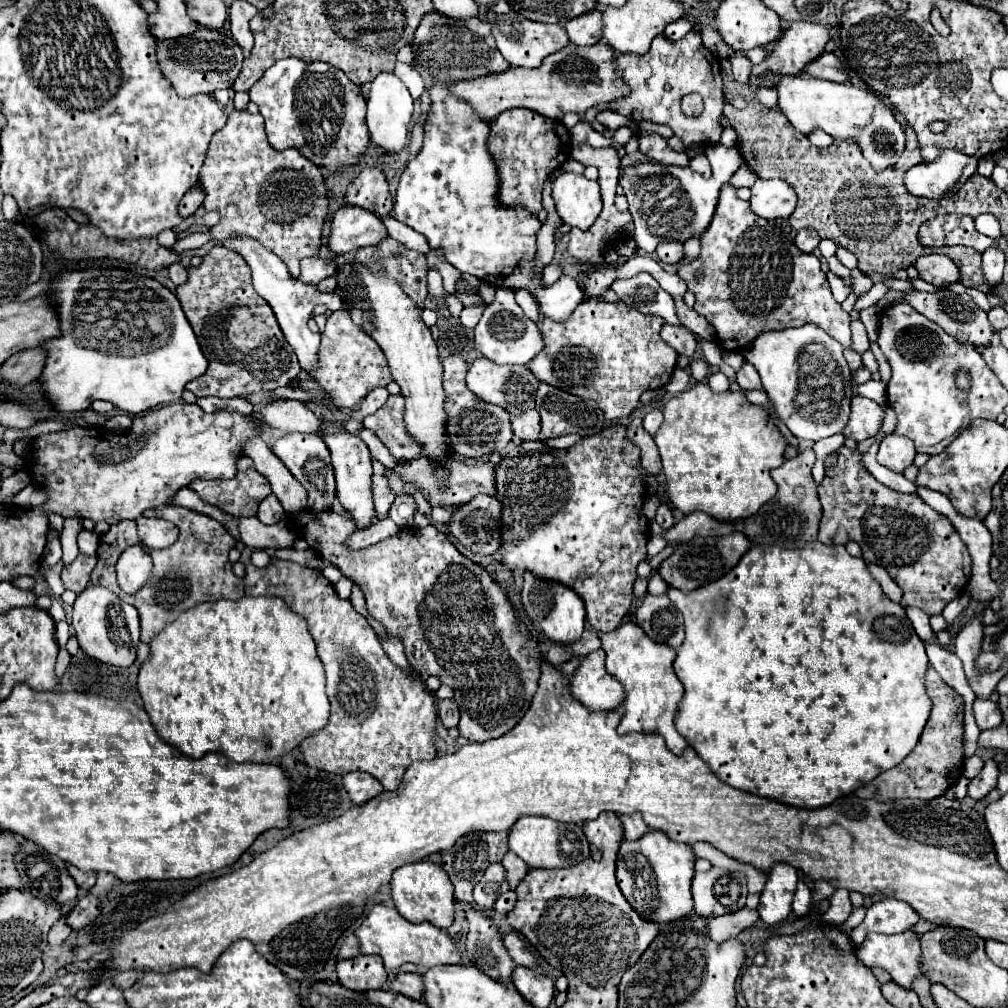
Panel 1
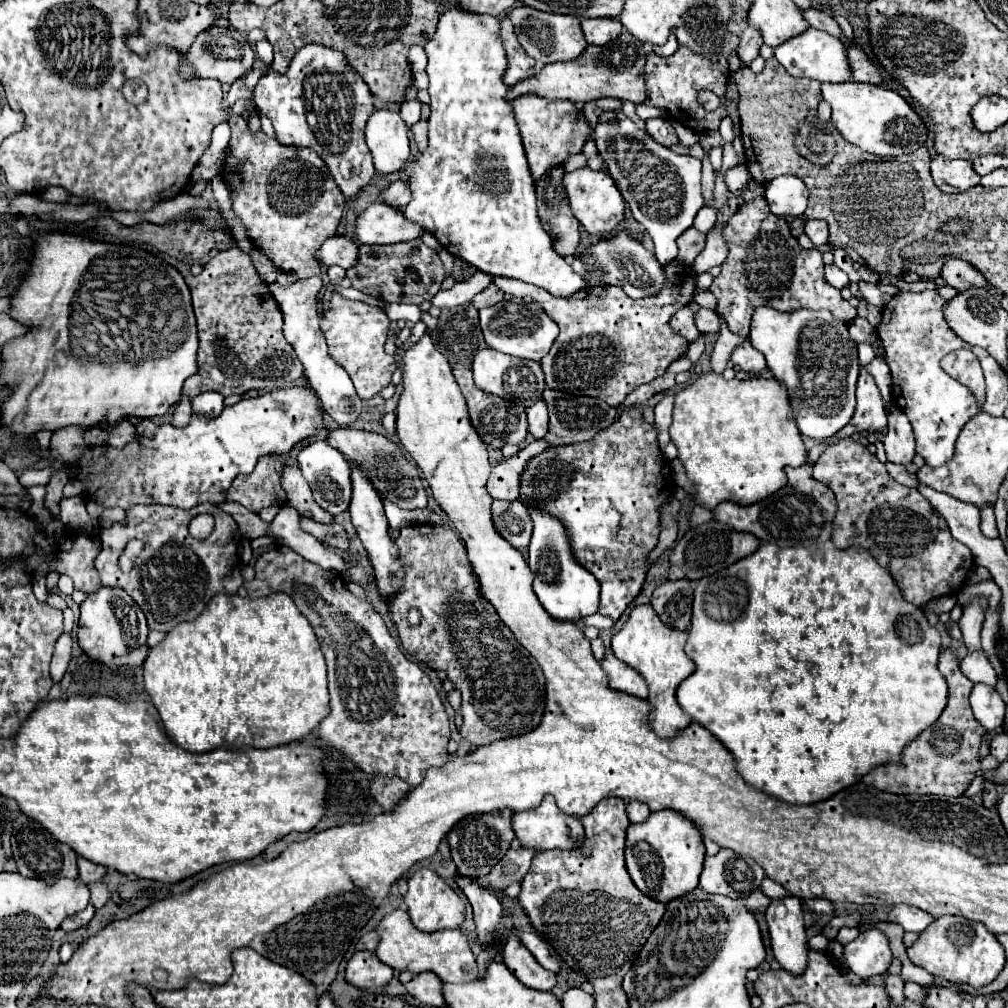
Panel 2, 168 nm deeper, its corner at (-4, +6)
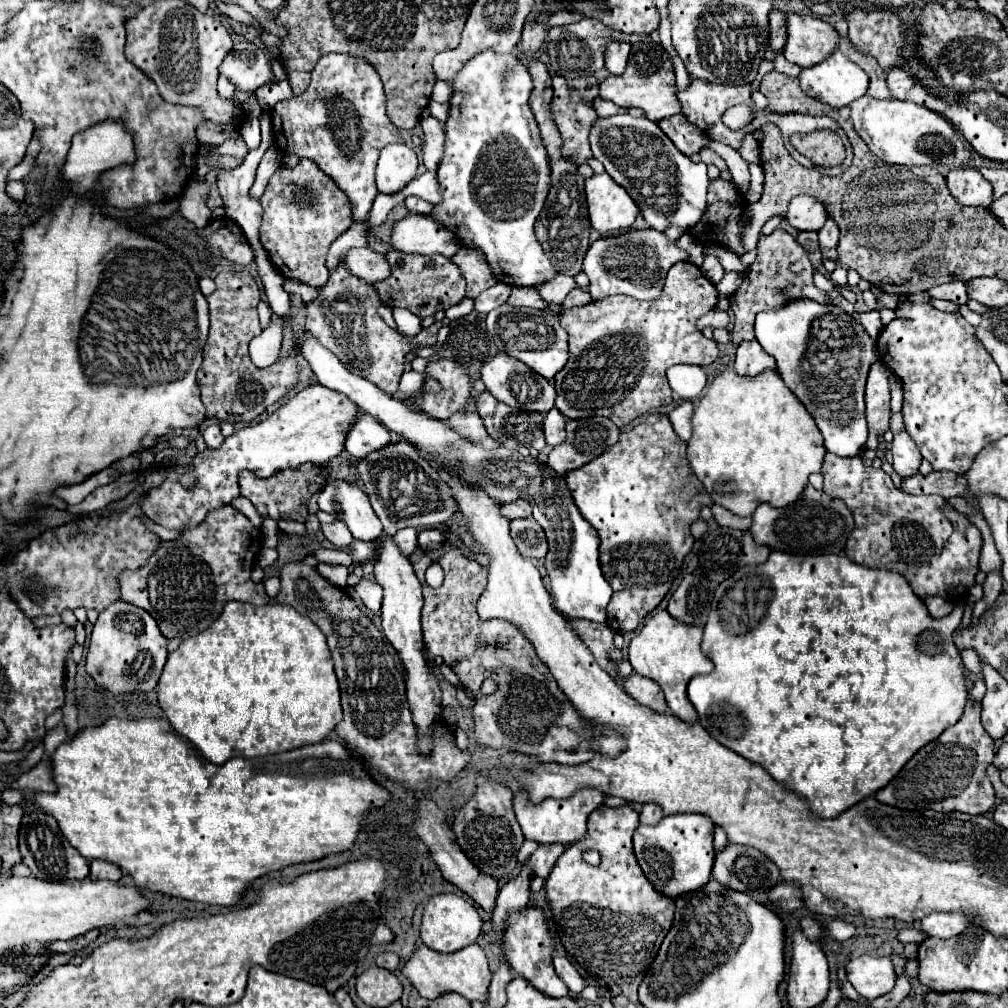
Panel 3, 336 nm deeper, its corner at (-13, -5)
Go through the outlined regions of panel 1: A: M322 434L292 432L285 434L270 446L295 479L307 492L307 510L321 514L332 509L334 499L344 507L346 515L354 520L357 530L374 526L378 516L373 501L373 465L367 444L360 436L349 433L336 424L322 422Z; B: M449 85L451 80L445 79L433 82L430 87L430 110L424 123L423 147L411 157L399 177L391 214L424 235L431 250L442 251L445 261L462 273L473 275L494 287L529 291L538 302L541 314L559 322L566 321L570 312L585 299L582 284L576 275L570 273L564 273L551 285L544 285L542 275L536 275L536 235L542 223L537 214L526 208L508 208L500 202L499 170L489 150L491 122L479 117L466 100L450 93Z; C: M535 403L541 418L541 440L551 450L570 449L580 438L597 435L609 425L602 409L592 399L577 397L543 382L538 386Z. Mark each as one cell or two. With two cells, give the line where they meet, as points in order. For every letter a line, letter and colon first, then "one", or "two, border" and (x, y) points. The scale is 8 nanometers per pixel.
A: two, border (321, 434), (320, 436), (330, 453), (337, 497)
B: one
C: two, border (579, 438), (575, 433), (569, 433), (543, 440)

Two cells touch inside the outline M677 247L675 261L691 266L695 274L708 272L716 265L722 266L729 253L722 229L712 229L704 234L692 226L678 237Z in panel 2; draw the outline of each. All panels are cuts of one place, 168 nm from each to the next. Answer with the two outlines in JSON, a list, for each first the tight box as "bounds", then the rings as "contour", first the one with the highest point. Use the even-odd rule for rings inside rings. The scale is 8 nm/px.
[{"bounds":[676,226,707,266],"contour":[[[693,226],[677,239],[678,255],[676,260],[682,265],[691,266],[706,243],[707,234],[700,233]]]},{"bounds":[691,229,729,274],"contour":[[[712,229],[707,233],[704,249],[697,255],[691,267],[695,274],[708,272],[716,265],[722,266],[728,253],[729,249],[724,241],[722,229]]]}]

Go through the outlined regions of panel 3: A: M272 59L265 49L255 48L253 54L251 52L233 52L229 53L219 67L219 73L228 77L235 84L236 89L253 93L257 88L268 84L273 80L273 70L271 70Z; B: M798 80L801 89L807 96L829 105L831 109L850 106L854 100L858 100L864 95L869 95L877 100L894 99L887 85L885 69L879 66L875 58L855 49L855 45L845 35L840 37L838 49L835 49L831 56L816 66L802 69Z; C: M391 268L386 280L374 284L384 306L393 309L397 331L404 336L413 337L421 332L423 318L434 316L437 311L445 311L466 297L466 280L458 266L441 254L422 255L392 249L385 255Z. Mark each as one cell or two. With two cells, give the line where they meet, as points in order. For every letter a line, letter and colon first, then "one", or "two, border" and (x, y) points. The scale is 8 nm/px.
A: one
B: two, border (838, 48), (869, 77), (866, 94)
C: two, border (392, 308), (396, 306), (403, 307), (420, 319)

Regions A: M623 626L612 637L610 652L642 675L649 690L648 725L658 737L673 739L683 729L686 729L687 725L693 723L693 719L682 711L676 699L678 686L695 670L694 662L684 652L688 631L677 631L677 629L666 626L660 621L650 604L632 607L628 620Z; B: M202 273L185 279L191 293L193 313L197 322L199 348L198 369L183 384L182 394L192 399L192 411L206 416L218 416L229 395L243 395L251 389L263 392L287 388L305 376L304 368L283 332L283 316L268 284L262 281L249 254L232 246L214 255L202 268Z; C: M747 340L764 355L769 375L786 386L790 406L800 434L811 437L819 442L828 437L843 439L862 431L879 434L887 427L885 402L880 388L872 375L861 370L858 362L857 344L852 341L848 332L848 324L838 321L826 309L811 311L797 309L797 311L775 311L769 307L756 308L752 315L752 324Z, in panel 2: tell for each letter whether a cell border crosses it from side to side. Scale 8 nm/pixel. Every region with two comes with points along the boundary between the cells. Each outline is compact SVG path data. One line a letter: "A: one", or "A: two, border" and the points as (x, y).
A: one
B: two, border (225, 397), (216, 390), (210, 389), (191, 398)
C: two, border (860, 369), (854, 391), (855, 407), (848, 422), (834, 435)

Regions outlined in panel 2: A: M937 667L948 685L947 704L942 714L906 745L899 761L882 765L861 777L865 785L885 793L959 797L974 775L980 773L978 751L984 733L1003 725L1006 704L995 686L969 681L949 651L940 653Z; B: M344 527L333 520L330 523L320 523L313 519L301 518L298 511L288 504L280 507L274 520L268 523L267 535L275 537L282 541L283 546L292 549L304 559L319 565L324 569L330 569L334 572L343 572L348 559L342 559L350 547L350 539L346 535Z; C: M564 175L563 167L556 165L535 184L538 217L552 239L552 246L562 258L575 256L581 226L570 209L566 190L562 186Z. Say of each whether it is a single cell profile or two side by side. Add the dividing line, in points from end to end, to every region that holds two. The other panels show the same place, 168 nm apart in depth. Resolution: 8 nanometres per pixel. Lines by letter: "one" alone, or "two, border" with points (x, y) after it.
A: two, border (975, 684), (969, 692), (968, 701), (973, 717), (985, 730)
B: two, border (301, 518), (300, 526), (303, 530), (315, 536), (325, 545), (335, 547), (344, 553)
C: one

